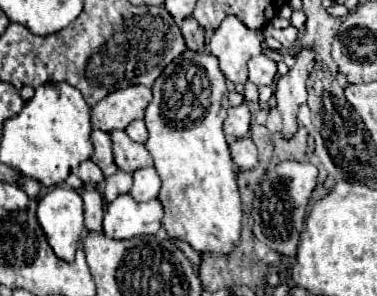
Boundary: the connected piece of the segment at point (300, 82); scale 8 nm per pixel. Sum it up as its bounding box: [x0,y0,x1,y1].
[275,48,315,138]

